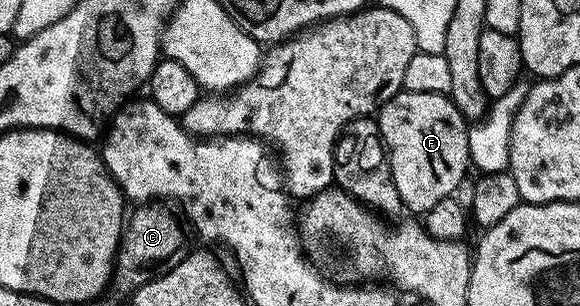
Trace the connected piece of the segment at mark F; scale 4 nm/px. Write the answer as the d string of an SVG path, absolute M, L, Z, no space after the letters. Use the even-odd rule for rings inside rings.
M401 91L391 96L378 109L380 138L384 142L384 151L388 153L390 174L394 178L394 186L398 186L400 200L410 213L423 214L437 202L442 202L447 196L453 195L456 187L464 180L464 175L470 172L468 159L469 121L456 108L455 102L442 94L414 94Z

